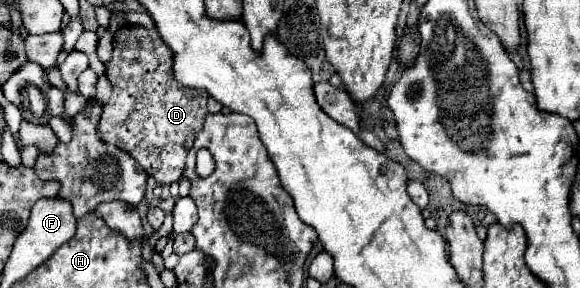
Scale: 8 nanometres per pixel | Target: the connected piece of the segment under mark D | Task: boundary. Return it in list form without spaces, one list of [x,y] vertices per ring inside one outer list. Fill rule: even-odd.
[[[126,24],[120,30],[116,30],[114,54],[108,62],[108,72],[106,72],[114,90],[112,90],[110,100],[104,104],[104,112],[98,122],[102,140],[126,150],[160,184],[172,184],[180,180],[186,154],[192,148],[196,136],[200,134],[204,116],[208,114],[206,110],[208,93],[205,90],[180,88],[176,80],[172,78],[170,62],[172,62],[172,52],[164,46],[156,28],[148,30],[144,26]]]

